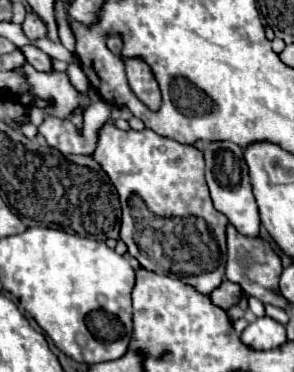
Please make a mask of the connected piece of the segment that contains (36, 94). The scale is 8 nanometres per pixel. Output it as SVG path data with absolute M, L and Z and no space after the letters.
M28 62L16 68L16 72L22 74L28 84L28 92L20 96L22 106L30 106L30 100L40 98L48 102L48 106L44 108L46 114L66 120L70 120L76 110L86 110L86 96L72 86L64 72L40 72L34 70L34 66L30 66Z

